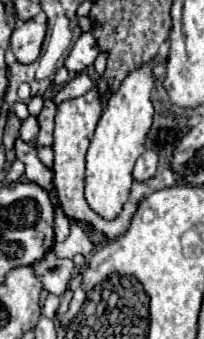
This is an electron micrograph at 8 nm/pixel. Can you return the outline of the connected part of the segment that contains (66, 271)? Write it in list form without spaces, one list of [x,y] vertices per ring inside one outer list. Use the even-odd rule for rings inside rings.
[[[49,249],[49,253],[45,253],[45,257],[41,257],[41,261],[35,261],[31,265],[31,269],[49,293],[63,295],[69,285],[75,265],[71,259],[61,259],[55,255],[53,249]]]

